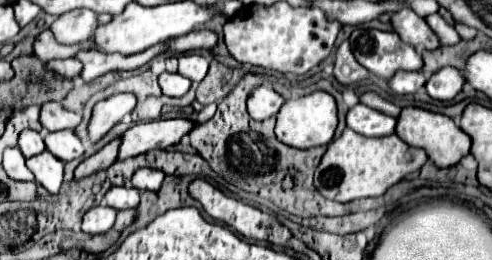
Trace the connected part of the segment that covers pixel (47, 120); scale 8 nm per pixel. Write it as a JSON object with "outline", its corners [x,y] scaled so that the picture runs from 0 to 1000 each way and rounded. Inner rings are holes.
{"outline":[[[118,388],[85,396],[81,412],[81,473],[98,504],[122,504],[122,496],[150,496],[163,473],[163,442],[134,427]]]}

